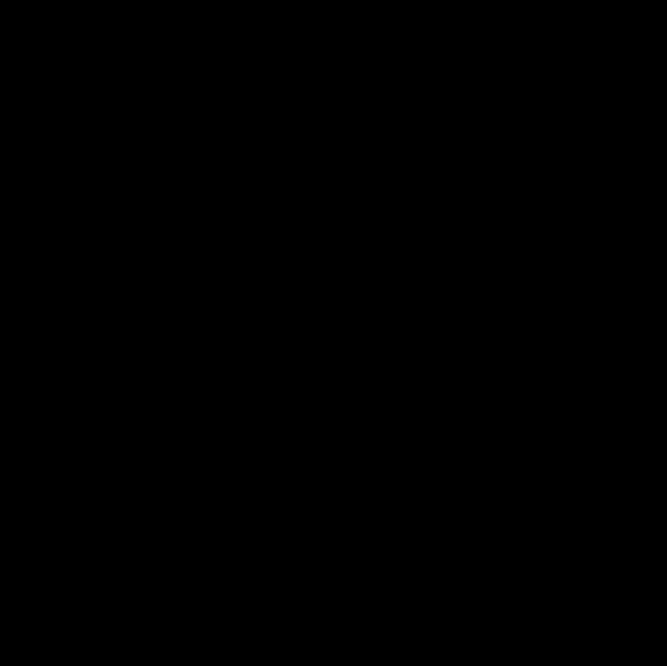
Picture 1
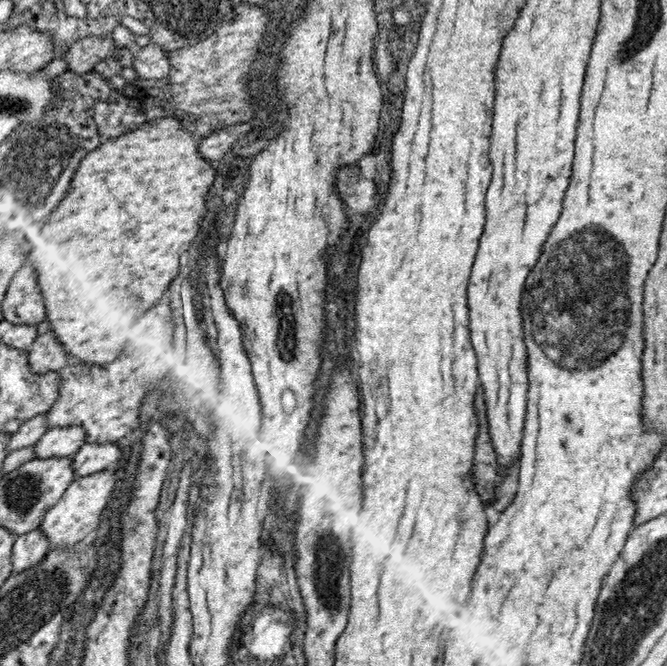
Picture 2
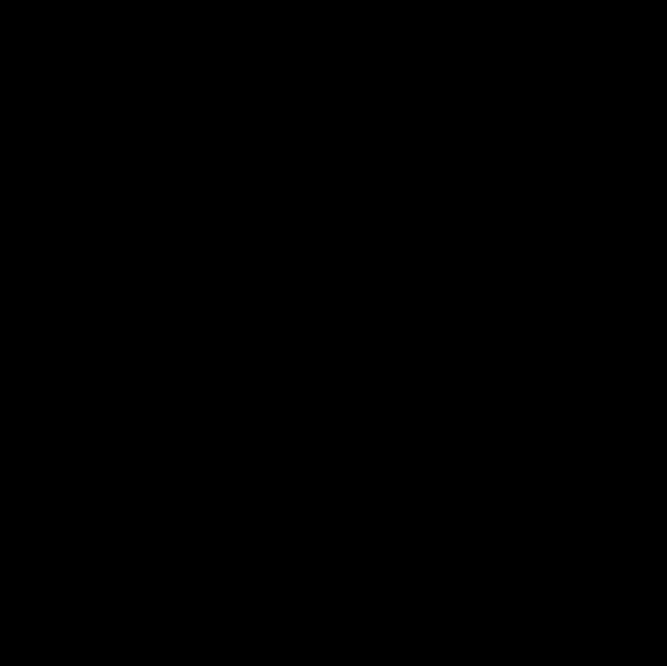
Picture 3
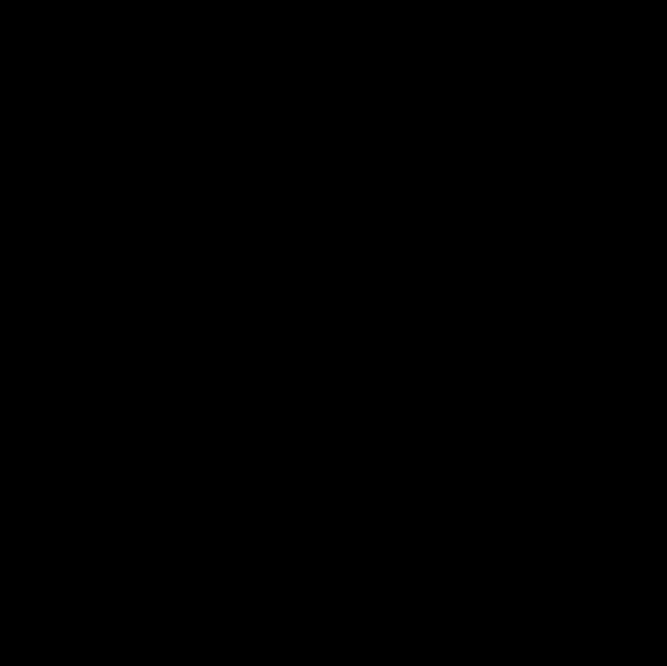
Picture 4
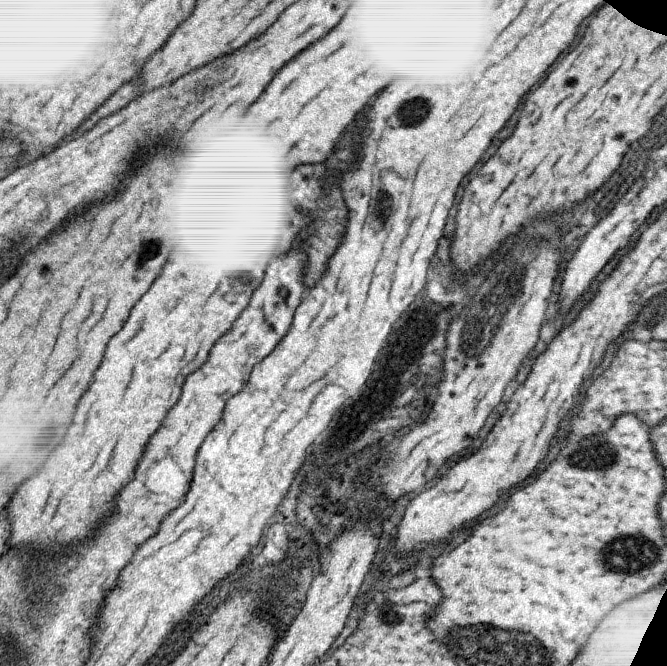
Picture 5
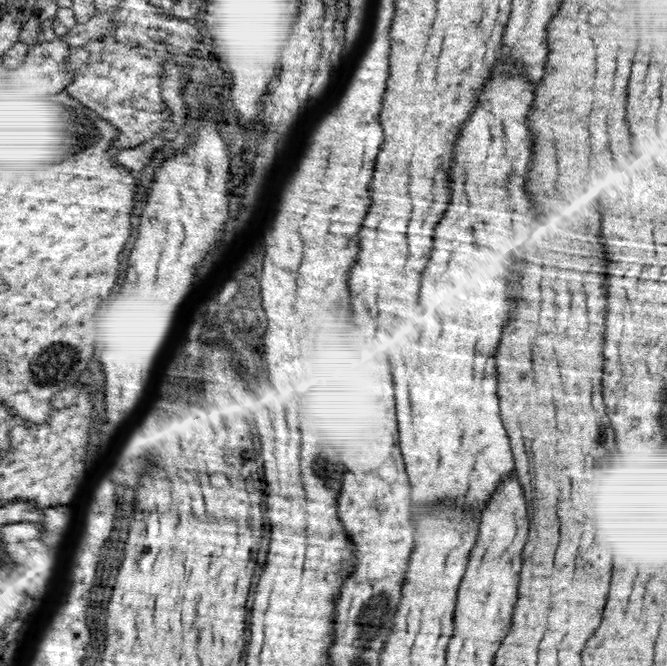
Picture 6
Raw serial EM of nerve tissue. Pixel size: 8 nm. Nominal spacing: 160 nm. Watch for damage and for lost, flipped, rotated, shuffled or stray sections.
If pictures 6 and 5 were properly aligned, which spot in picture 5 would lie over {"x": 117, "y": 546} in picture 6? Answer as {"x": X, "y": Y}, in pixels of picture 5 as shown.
{"x": 595, "y": 225}

